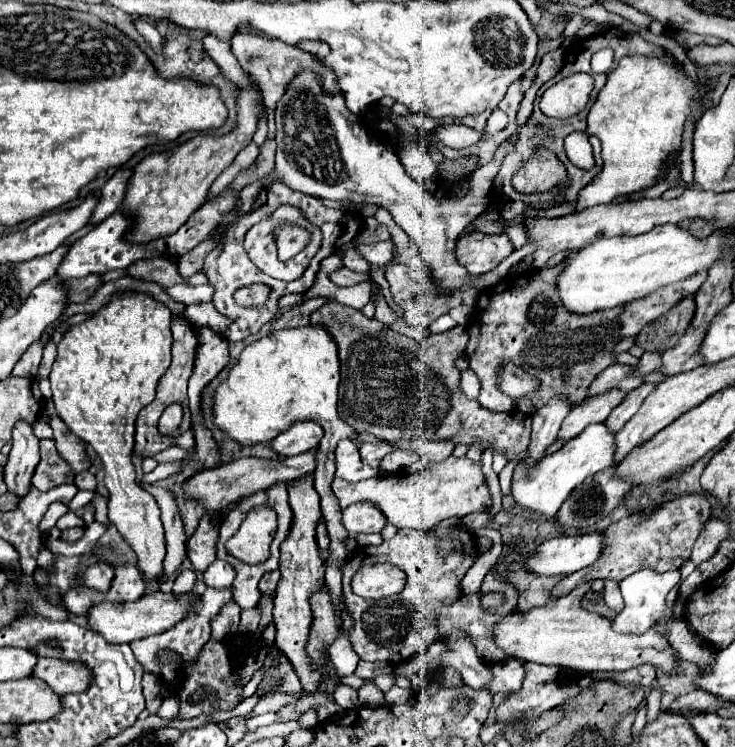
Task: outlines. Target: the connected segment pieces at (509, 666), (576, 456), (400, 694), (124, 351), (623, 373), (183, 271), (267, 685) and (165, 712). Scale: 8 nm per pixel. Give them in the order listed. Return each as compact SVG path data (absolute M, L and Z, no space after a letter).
M502 660L492 666L492 680L488 682L488 690L492 694L514 694L522 688L526 676L524 662L520 660Z
M592 424L588 426L580 436L566 442L558 452L552 456L546 456L536 464L522 480L516 480L512 484L512 496L514 500L524 508L532 512L544 514L548 520L556 516L562 502L568 498L568 494L584 482L584 478L594 476L596 472L608 468L612 464L612 440L616 434L608 432L604 424Z
M392 686L386 692L386 700L388 700L388 704L404 704L404 702L410 700L410 692L408 690L402 690L398 686Z
M122 294L114 296L104 308L92 314L86 322L72 326L62 342L58 344L58 356L50 372L50 384L52 384L52 400L56 404L58 416L64 420L64 424L84 442L88 442L96 454L100 456L106 472L106 488L110 490L108 498L108 518L110 524L118 528L122 538L128 542L128 546L138 556L138 570L144 576L144 582L158 582L164 576L162 560L166 556L164 548L164 528L160 522L160 508L152 494L148 494L144 488L140 488L134 480L134 464L132 464L132 450L134 450L134 422L138 412L154 400L154 390L160 380L160 376L170 366L170 346L172 346L172 334L170 334L172 314L170 310L146 296L146 294Z
M612 364L612 366L604 368L604 372L600 372L596 376L596 380L588 388L588 396L602 394L602 392L606 392L610 388L618 388L618 390L630 392L630 390L638 388L640 384L642 384L642 376L636 370L632 370L632 366Z
M220 226L218 232L216 232L216 236L212 240L204 240L196 248L192 248L184 256L180 256L180 260L178 260L178 272L180 272L180 276L190 278L192 274L196 274L200 270L200 264L204 264L204 252L208 252L208 248L212 248L212 244L216 244L216 240L220 238L220 234L224 234L224 228L226 226Z
M280 652L276 666L270 666L264 672L264 678L258 684L256 694L260 698L268 696L268 694L300 694L302 692L302 684L290 664L290 660Z
M170 696L170 698L164 698L164 700L162 700L162 706L160 706L160 710L158 710L156 714L158 714L160 718L172 718L172 716L176 716L178 708L180 708L178 696Z

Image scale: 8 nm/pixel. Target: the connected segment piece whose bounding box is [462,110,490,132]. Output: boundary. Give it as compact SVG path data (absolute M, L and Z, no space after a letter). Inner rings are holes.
M486 110L486 112L482 112L482 114L474 114L474 116L470 116L470 118L464 118L464 120L462 120L462 124L470 126L470 128L474 126L478 132L484 132L488 116L490 116L490 110Z

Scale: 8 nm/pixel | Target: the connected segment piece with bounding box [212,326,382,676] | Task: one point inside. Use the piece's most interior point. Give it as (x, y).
(290, 376)

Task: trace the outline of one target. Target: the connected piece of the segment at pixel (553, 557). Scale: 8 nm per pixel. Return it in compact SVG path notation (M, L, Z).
M604 532L558 536L536 546L524 568L536 576L566 576L592 564L604 548Z

